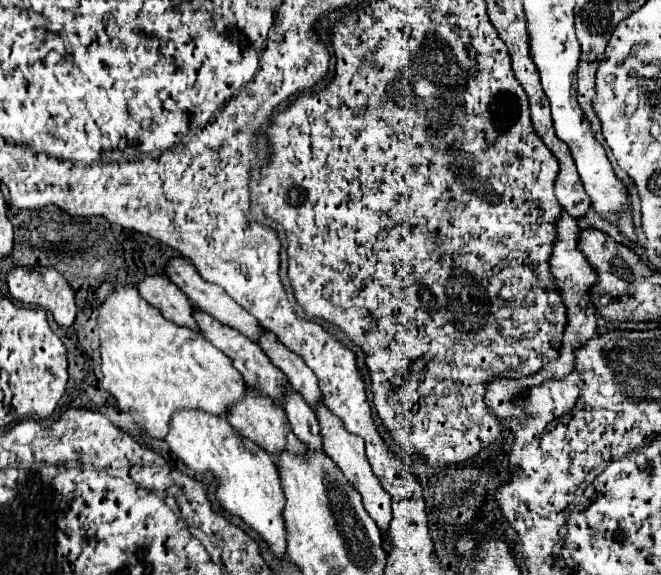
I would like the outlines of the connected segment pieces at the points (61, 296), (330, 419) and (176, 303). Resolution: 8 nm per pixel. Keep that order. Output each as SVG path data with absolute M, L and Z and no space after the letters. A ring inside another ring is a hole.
M16 266L12 272L8 272L6 276L6 284L8 284L8 292L10 296L14 296L16 300L24 302L24 304L32 304L32 306L40 306L48 312L52 312L54 320L60 326L72 326L74 318L76 318L76 300L74 300L74 290L70 286L70 282L54 268L44 268L44 266Z
M318 408L316 410L316 416L320 420L320 428L322 428L322 436L324 436L324 450L330 458L334 458L334 462L338 464L338 468L342 470L342 474L346 476L346 480L358 488L362 500L364 500L364 508L366 512L370 514L370 518L378 524L378 528L382 530L382 544L384 544L384 550L390 548L390 540L388 540L388 522L392 520L391 509L391 497L388 496L388 492L384 492L380 480L376 480L376 474L372 472L370 464L368 464L368 458L366 458L366 452L364 452L364 440L360 440L358 436L350 434L344 430L342 422L326 408Z
M166 276L144 278L138 284L138 292L144 300L156 306L164 318L200 332L200 328L196 328L196 320L192 320L192 300L188 300L188 296L184 296Z

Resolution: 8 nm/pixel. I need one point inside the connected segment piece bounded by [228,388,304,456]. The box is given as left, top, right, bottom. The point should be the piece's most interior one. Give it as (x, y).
(258, 419)

